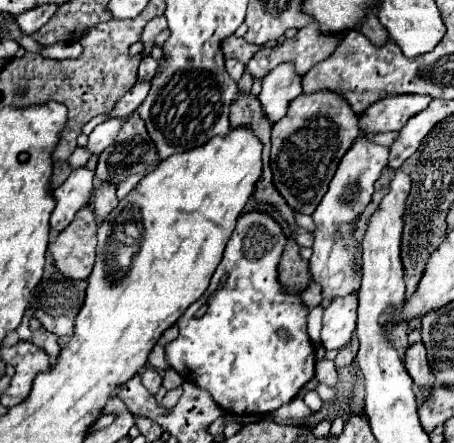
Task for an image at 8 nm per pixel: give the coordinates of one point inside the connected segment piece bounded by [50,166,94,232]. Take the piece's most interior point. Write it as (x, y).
(75, 193)

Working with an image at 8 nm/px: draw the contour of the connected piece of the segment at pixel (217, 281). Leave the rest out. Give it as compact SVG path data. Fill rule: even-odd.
M250 210L240 214L236 230L226 244L224 258L216 268L206 292L188 306L188 310L178 318L176 326L180 334L166 346L166 362L188 382L204 388L212 394L216 404L230 414L264 414L290 402L300 388L314 378L316 350L308 336L308 312L310 308L302 302L302 292L286 292L286 286L278 276L278 262L286 248L286 234L282 226L262 210ZM206 304L206 314L196 318L200 306ZM286 328L292 338L286 342L278 338L278 330Z

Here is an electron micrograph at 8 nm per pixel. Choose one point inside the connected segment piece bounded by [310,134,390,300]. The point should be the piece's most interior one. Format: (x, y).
(336, 263)

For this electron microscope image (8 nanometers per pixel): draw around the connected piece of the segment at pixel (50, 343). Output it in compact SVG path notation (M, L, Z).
M48 333L47 339L44 345L44 350L50 356L50 362L53 364L57 360L61 347L59 346L56 336L52 333Z

